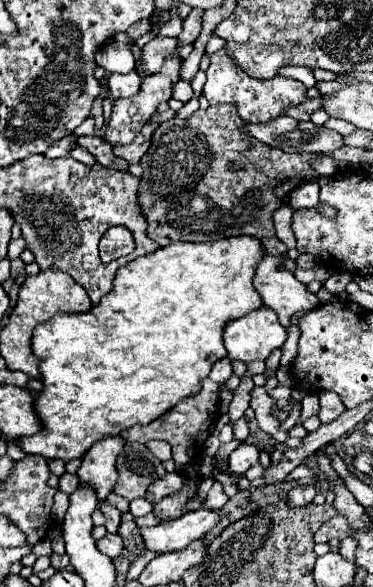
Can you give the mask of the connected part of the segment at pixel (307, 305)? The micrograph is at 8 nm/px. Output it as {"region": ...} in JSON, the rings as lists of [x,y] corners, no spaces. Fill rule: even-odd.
{"region":[[[266,256],[260,260],[254,274],[254,288],[262,296],[264,304],[272,308],[284,328],[296,312],[306,312],[320,306],[320,300],[302,282],[294,278],[284,266],[286,256]]]}

